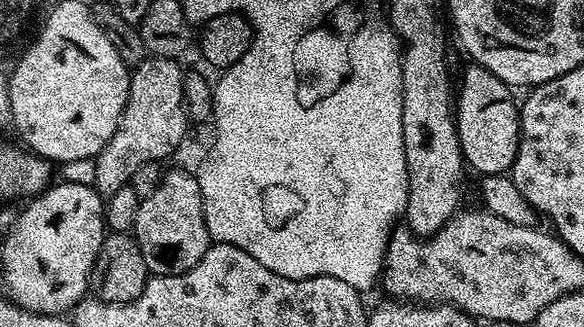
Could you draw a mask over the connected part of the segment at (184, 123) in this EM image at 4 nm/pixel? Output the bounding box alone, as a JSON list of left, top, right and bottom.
[93,56,189,196]

